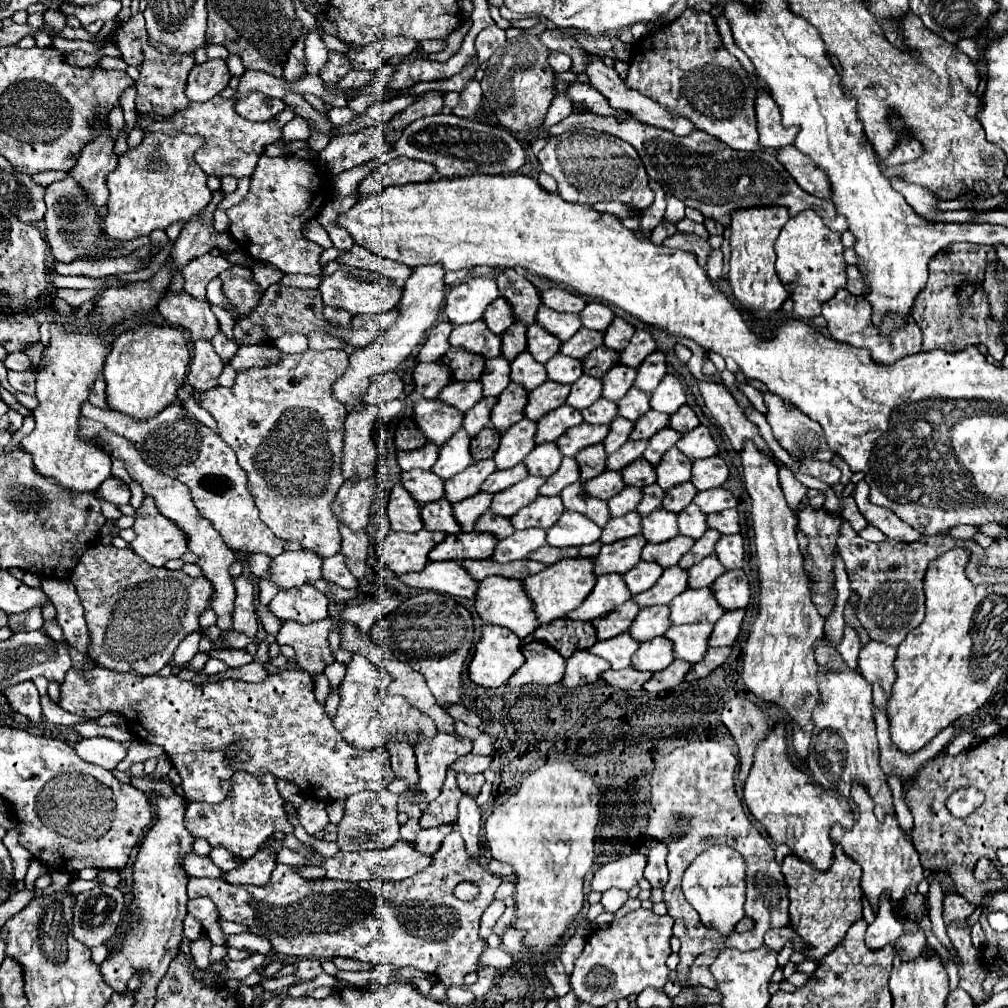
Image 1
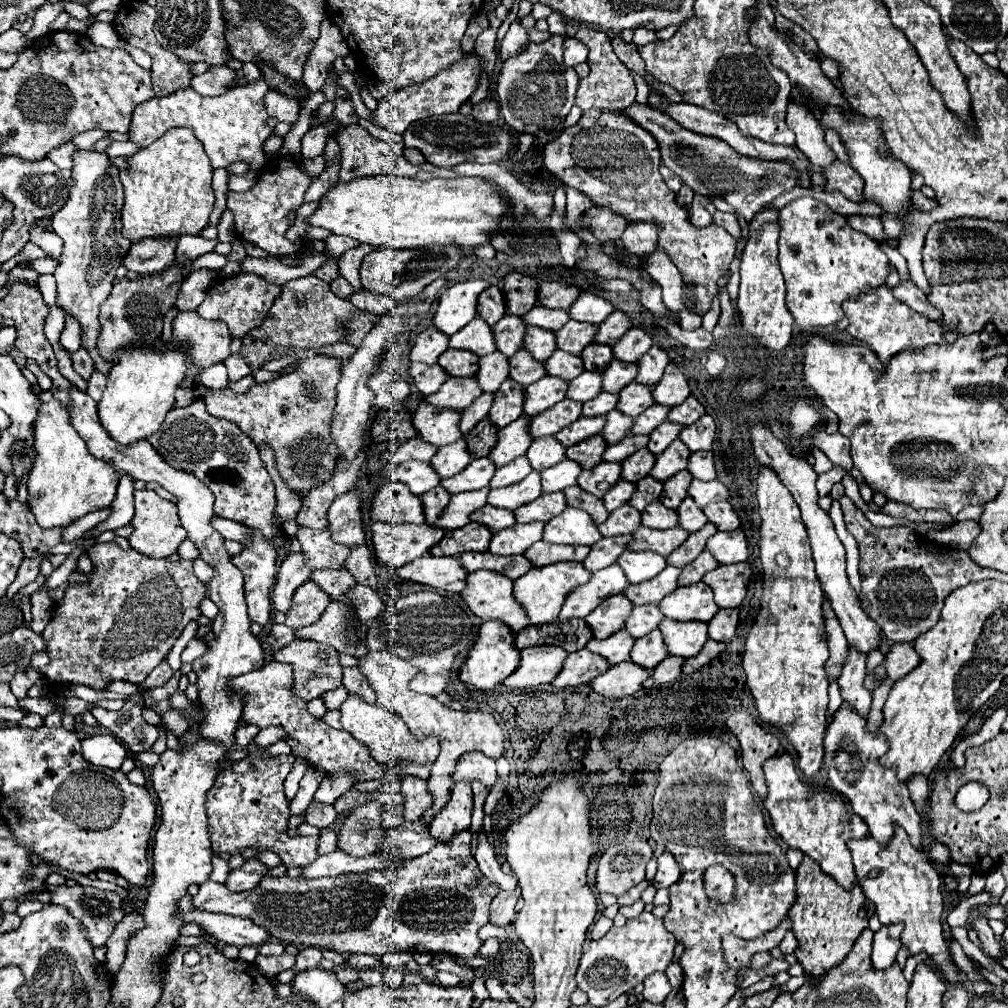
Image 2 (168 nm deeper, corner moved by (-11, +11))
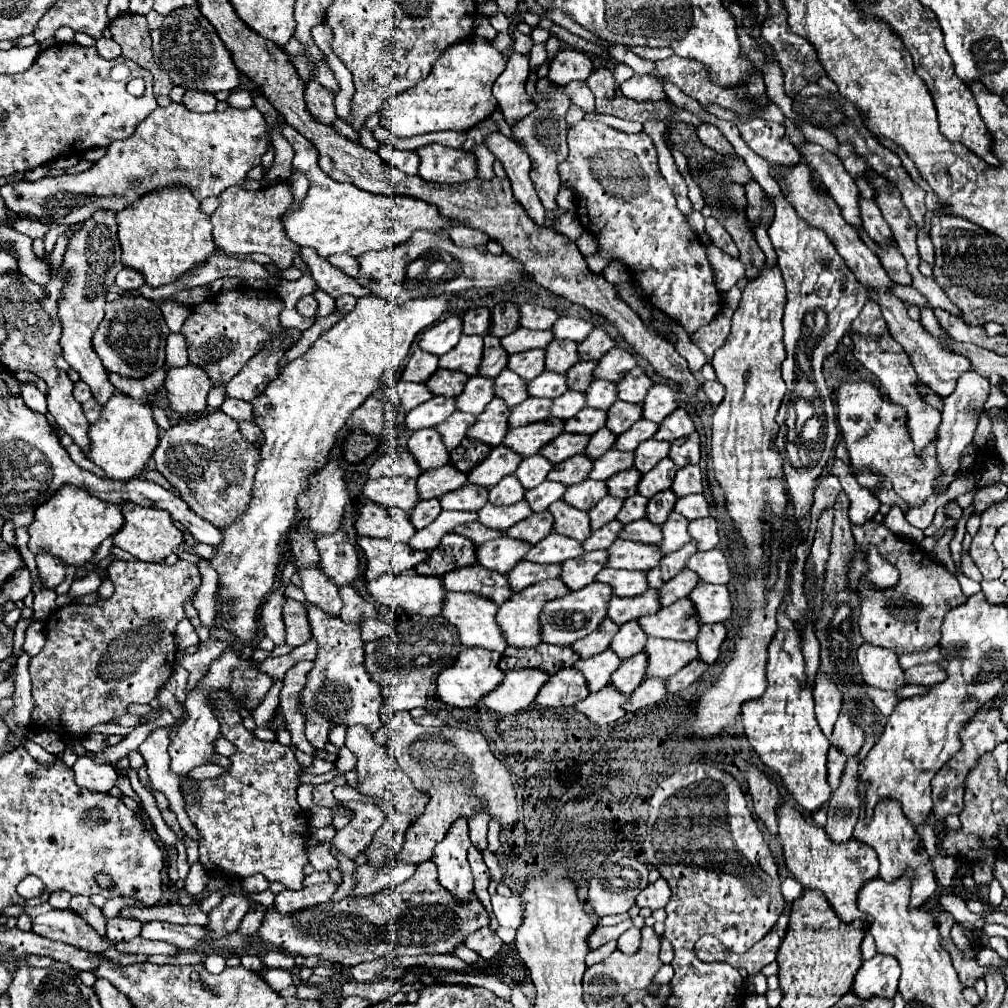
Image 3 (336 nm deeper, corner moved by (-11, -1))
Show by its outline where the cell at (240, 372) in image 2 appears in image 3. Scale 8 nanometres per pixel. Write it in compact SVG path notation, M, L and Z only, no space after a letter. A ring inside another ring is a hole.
M227 397L221 405L221 411L227 413L229 417L233 417L233 419L253 419L251 417L251 403L247 403L247 401Z

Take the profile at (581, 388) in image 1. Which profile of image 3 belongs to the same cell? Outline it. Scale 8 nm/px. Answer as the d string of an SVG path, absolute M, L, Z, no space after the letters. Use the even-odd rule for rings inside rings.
M567 391L563 393L563 397L555 399L553 405L551 405L551 415L557 417L557 419L569 419L573 417L575 413L579 413L583 407L585 407L585 393L579 393L579 391Z

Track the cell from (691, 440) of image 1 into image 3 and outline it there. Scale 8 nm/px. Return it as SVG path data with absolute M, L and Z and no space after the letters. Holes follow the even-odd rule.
M691 433L687 437L681 437L679 441L671 443L669 457L675 461L677 467L685 467L691 463L699 463L701 459L701 447L699 447L699 433Z

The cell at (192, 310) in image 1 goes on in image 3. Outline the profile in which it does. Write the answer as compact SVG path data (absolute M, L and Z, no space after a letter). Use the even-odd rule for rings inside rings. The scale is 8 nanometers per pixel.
M187 363L167 373L165 389L169 397L169 407L181 417L203 413L207 407L205 399L211 389L211 377L199 365Z

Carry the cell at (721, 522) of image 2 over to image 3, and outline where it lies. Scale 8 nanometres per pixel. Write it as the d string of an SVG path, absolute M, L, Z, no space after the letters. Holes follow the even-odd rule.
M705 517L705 519L695 519L689 523L689 533L693 541L697 541L699 551L707 551L717 547L719 543L719 527L715 517Z

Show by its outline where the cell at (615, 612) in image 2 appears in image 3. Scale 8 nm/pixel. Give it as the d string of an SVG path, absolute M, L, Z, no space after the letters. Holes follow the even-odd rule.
M605 617L599 625L599 629L595 629L595 633L589 633L587 637L575 641L571 647L579 653L579 657L589 659L593 655L603 653L605 649L609 649L611 639L615 637L615 633L619 631L619 625L615 625L613 621L609 621L609 617Z

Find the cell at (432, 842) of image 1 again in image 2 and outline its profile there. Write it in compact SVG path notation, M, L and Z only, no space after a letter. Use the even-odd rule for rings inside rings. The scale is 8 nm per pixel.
M413 821L385 831L385 841L379 853L387 853L387 849L399 849L399 857L413 859L431 851L435 845L437 841L429 835L429 829L421 821Z

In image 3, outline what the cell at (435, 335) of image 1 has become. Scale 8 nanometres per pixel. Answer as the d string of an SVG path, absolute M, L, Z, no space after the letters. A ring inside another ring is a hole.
M415 349L415 353L411 355L409 363L405 365L405 369L401 373L401 379L425 383L437 371L437 367L439 367L437 363L439 363L439 357L435 357L433 353L425 353L423 349Z

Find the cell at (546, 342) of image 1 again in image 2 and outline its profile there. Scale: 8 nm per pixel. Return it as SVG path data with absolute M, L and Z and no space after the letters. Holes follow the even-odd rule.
M527 327L525 337L523 337L523 349L527 349L535 357L535 361L545 363L547 357L557 349L555 347L555 335L547 329Z

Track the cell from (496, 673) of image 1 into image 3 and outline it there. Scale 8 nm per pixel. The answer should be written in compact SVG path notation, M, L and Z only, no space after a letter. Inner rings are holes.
M469 647L465 649L457 661L453 663L453 667L445 669L439 679L437 679L437 697L453 707L473 707L479 699L483 699L487 693L491 693L493 689L497 689L503 679L505 673L497 667L501 661L501 653L489 651L489 649L481 649L481 647Z

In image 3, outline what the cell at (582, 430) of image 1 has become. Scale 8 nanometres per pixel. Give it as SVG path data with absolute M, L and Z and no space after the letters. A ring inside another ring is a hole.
M561 433L559 437L555 437L555 441L547 443L543 449L541 449L541 455L547 457L551 463L561 463L573 455L579 455L579 453L585 453L587 449L587 443L589 443L591 437L587 435L577 435L577 433Z

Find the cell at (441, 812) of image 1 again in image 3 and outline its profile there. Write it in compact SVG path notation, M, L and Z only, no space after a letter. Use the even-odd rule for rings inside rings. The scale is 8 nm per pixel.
M459 817L447 831L447 837L433 851L433 861L437 863L439 869L439 883L447 891L455 893L459 901L467 899L469 893L473 891L471 871L467 863L469 847L471 839L469 839L467 817Z

